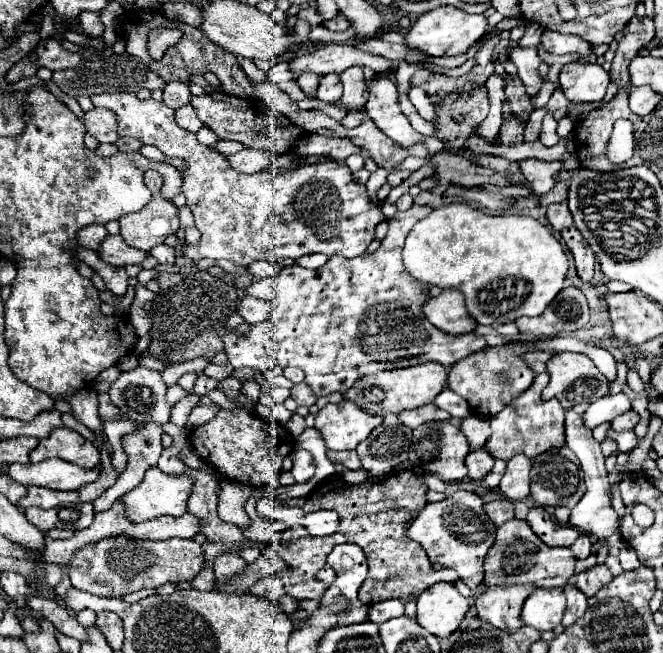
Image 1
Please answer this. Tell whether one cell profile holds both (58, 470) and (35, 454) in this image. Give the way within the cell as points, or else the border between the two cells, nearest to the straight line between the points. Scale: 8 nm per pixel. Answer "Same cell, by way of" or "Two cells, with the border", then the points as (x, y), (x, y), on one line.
Two cells, with the border (31, 462), (36, 464), (51, 458), (58, 458), (79, 465), (84, 469), (93, 469), (101, 464)

